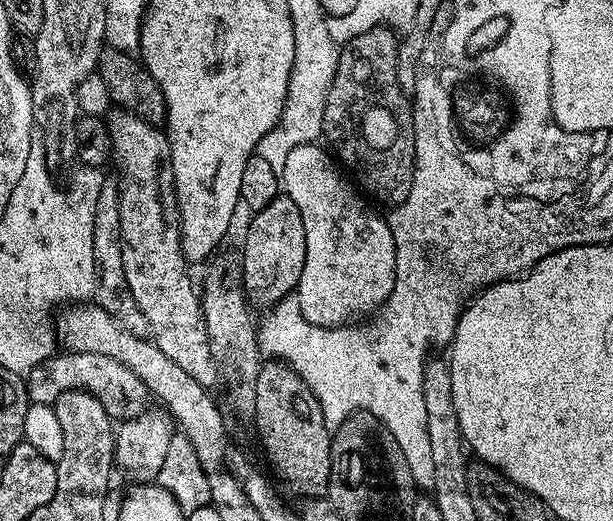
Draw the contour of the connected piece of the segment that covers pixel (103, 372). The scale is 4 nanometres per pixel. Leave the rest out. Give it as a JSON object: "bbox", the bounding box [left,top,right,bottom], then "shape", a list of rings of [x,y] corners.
{"bbox":[25,351,149,421],"shape":[[[80,351],[56,353],[43,363],[36,365],[32,371],[26,372],[25,395],[31,403],[54,405],[61,397],[61,393],[66,391],[88,391],[90,395],[97,397],[97,401],[101,401],[105,413],[109,413],[112,420],[115,421],[136,419],[149,410],[149,403],[147,403],[149,392],[145,381],[141,381],[141,377],[137,377],[137,373],[133,373],[133,369],[129,369],[129,365],[125,365],[121,361],[113,361],[113,357],[101,357],[101,353],[81,353]]]}

